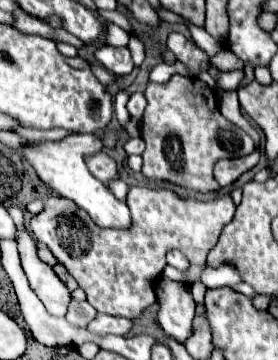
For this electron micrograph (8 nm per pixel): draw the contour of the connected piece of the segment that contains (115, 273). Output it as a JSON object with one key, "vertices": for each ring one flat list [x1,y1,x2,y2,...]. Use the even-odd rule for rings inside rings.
{"vertices":[[160,190,160,214,150,218,150,236,130,236,132,232,96,228,88,212,80,210,72,200,50,198,44,202,44,210,32,216,30,228,38,242,48,246,56,260,66,266,68,274,86,292,86,300,98,312,104,312,98,313,88,324,88,330,100,335,122,336,132,328,126,318,136,318,146,306,154,304,156,296,150,282,162,274,166,252,178,248,192,264,202,266,206,254,216,246,222,228,232,220,234,210,236,206,230,194,194,200,190,196,180,196,174,190]]}

